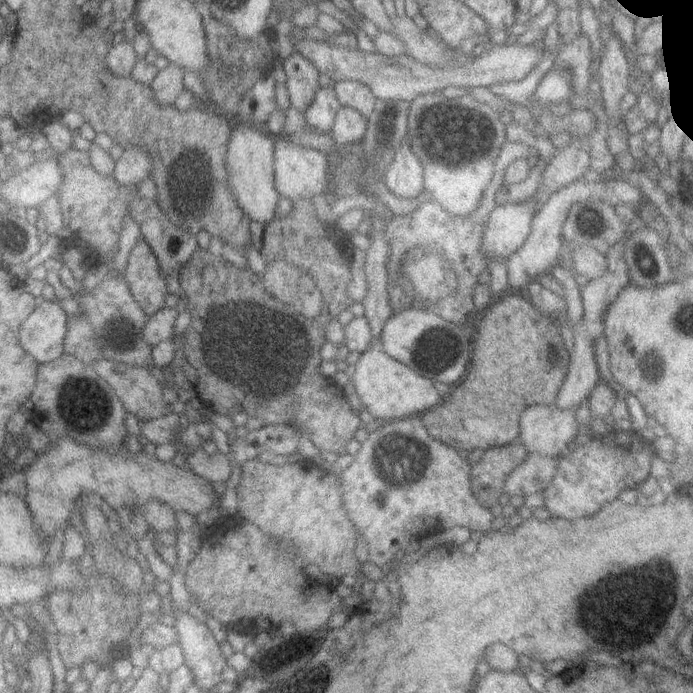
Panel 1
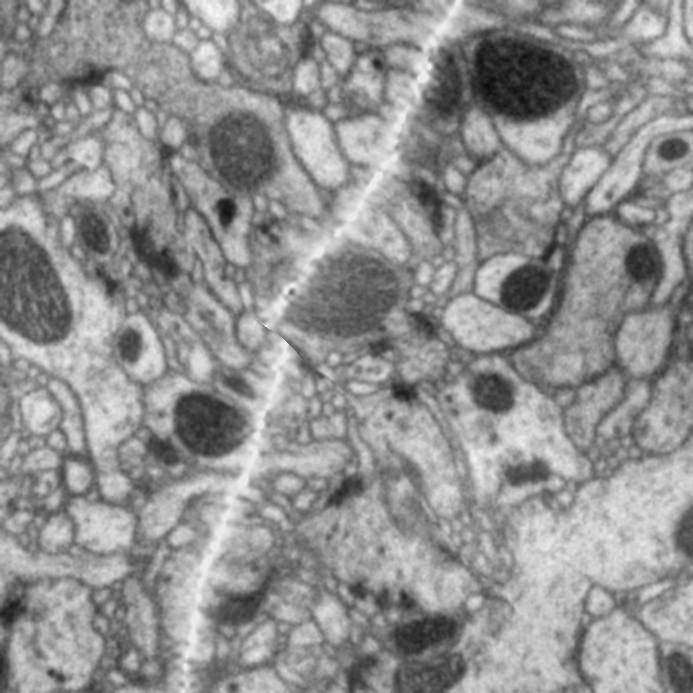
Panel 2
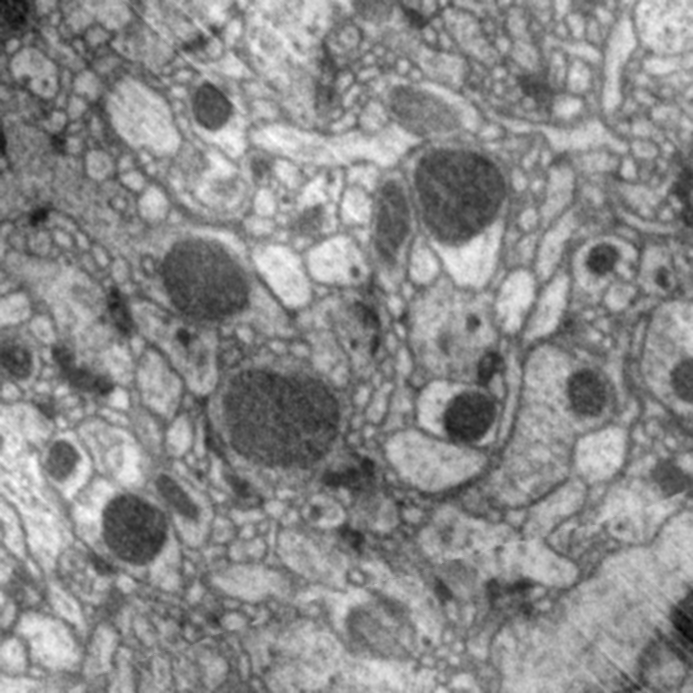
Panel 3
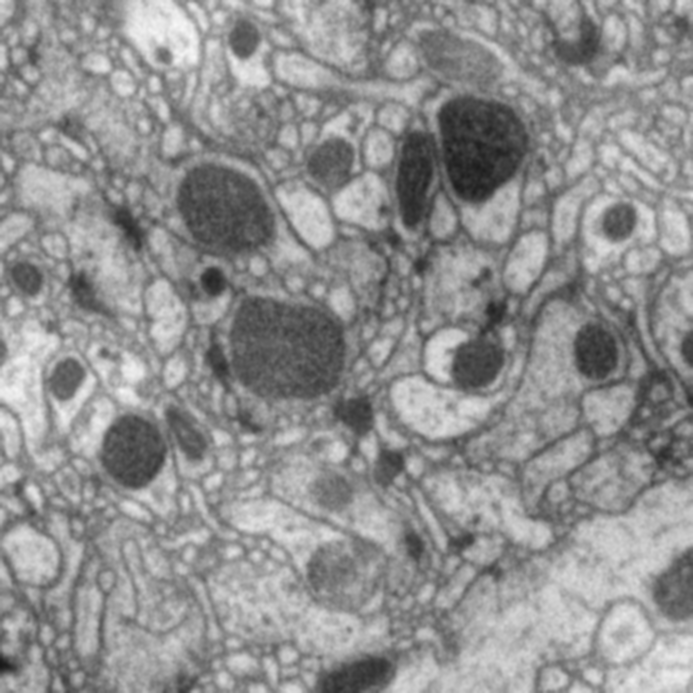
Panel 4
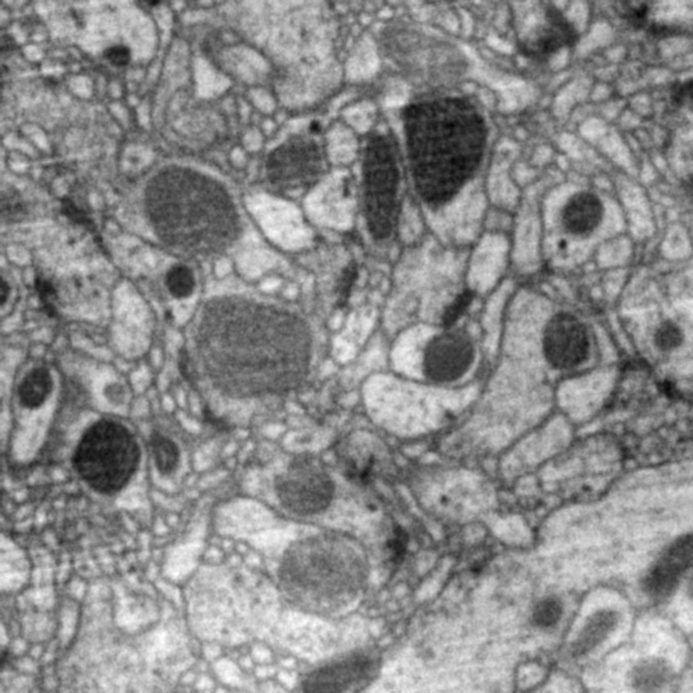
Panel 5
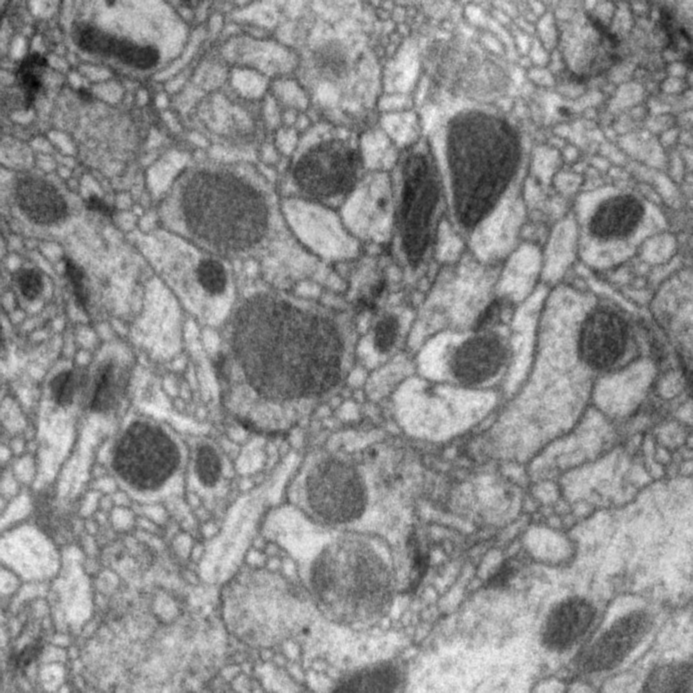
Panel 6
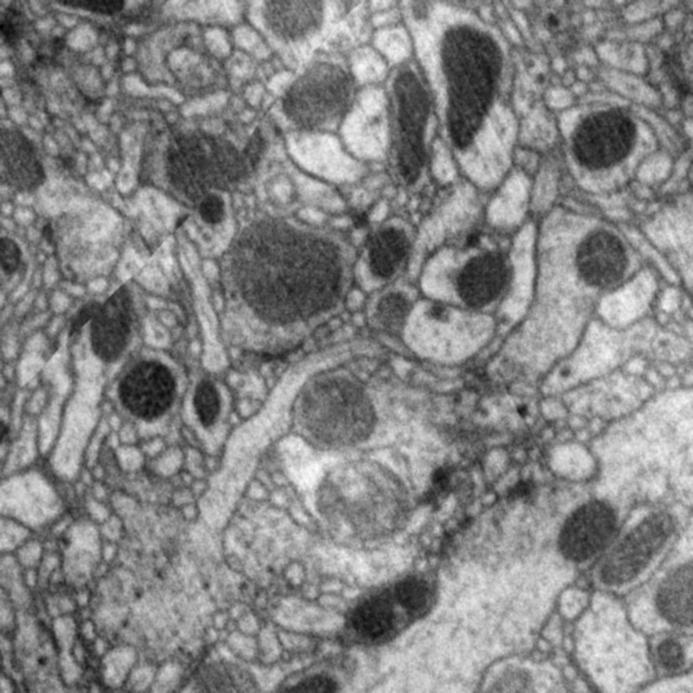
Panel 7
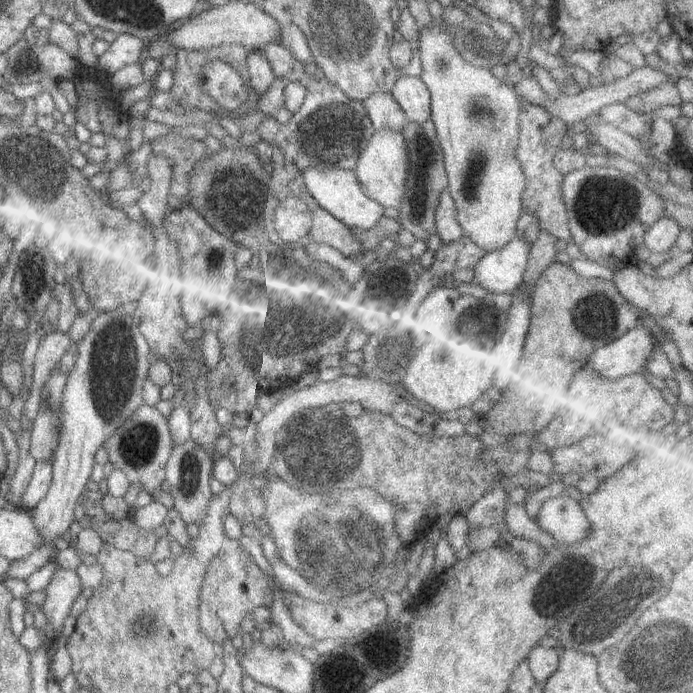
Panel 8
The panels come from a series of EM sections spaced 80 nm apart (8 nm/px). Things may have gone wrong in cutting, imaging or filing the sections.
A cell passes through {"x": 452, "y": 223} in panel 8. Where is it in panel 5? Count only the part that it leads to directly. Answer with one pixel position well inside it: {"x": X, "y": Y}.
{"x": 410, "y": 229}

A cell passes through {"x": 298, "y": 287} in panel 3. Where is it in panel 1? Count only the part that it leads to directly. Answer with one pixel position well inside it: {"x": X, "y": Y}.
{"x": 249, "y": 159}

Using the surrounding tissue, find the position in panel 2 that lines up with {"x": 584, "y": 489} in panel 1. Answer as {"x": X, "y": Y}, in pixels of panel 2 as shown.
{"x": 677, "y": 414}

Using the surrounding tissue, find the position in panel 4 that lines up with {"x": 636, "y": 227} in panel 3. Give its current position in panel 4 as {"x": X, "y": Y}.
{"x": 656, "y": 189}

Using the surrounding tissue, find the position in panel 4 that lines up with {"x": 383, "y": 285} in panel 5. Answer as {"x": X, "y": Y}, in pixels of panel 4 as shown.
{"x": 416, "y": 289}

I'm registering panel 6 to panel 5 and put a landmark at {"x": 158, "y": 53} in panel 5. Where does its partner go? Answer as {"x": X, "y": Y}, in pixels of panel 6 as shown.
{"x": 191, "y": 53}

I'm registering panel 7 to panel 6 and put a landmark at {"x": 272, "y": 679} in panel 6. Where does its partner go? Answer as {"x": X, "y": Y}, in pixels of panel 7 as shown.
{"x": 279, "y": 608}

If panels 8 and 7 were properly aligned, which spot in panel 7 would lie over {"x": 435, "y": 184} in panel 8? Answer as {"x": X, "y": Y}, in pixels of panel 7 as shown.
{"x": 427, "y": 132}

